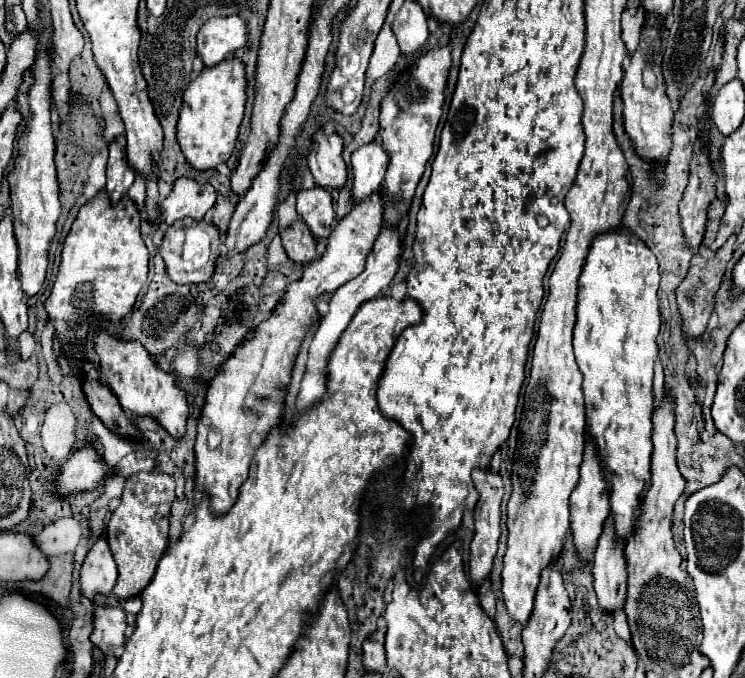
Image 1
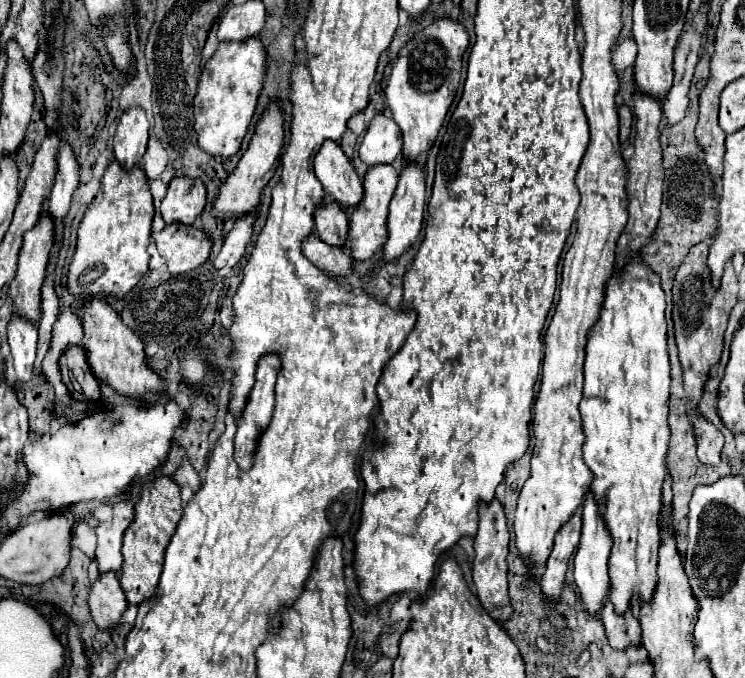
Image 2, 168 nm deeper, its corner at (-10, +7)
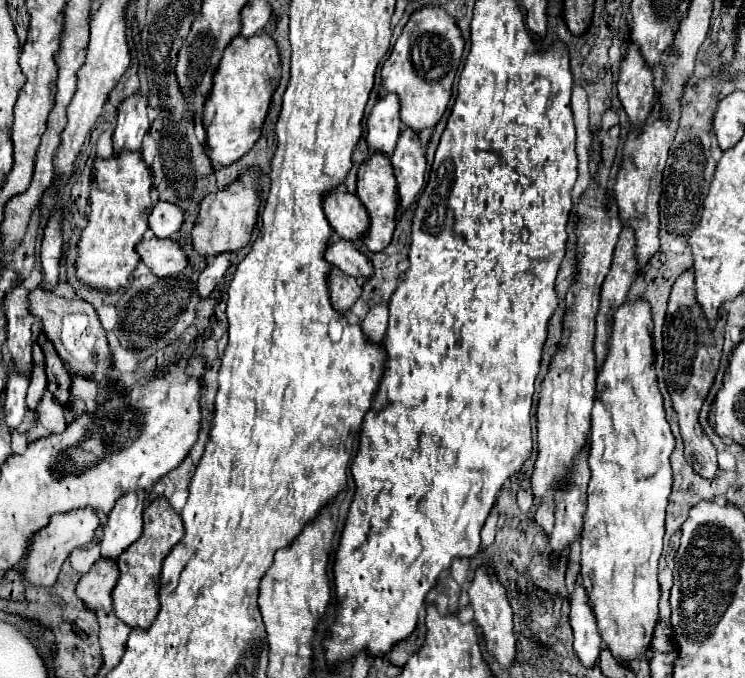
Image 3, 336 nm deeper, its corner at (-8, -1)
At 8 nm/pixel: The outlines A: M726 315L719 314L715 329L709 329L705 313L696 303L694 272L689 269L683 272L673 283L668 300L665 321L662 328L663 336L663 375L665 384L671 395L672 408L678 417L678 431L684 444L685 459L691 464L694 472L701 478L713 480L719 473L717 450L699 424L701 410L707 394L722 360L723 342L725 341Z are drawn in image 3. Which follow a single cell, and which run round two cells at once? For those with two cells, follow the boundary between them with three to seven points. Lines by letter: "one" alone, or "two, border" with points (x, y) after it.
A: one

